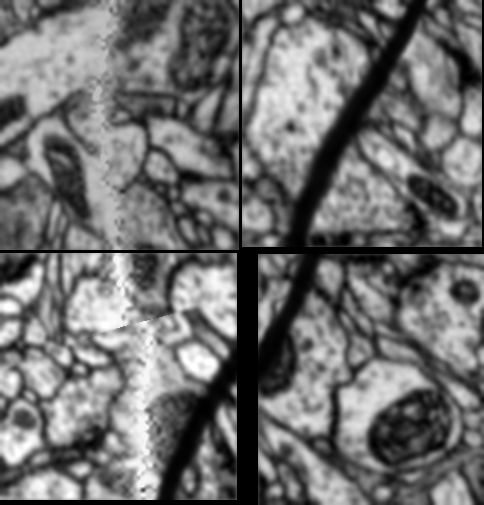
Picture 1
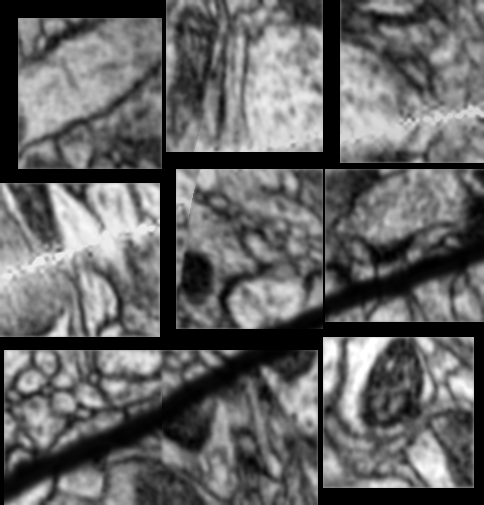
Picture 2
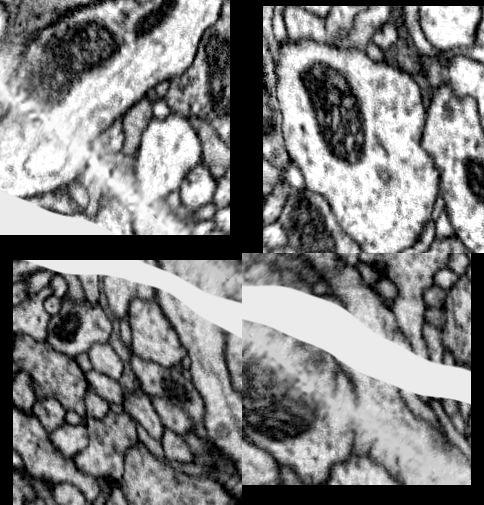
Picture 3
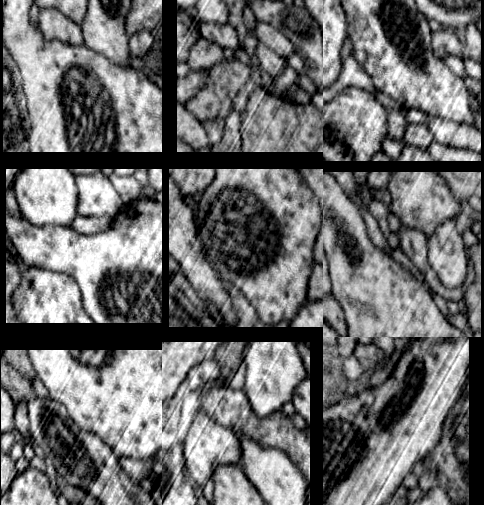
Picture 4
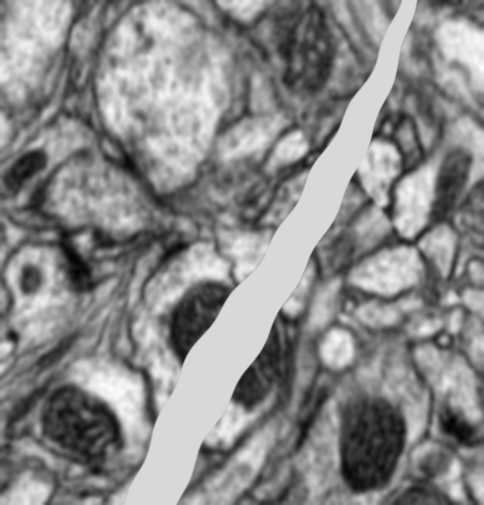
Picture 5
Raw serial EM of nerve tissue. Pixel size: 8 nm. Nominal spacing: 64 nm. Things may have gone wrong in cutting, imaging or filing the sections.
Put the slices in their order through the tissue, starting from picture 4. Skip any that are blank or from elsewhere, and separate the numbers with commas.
4, 3, 5, 1, 2

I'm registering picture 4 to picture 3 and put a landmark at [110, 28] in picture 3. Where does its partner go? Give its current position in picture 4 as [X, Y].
[355, 427]

